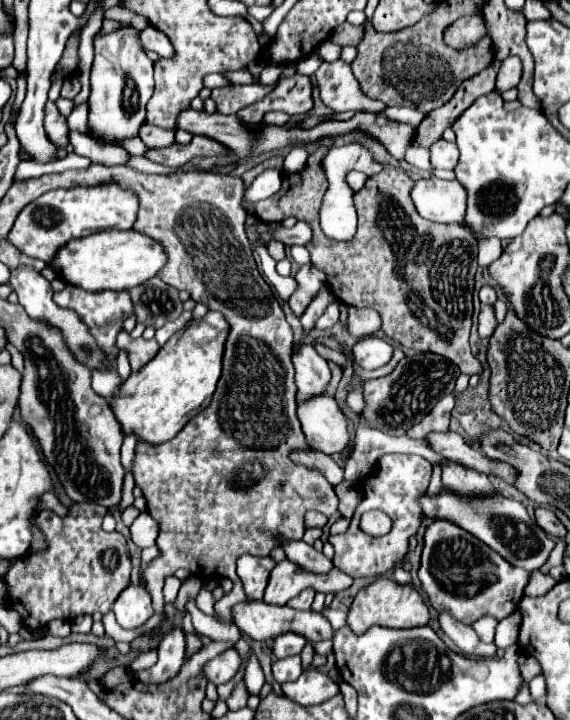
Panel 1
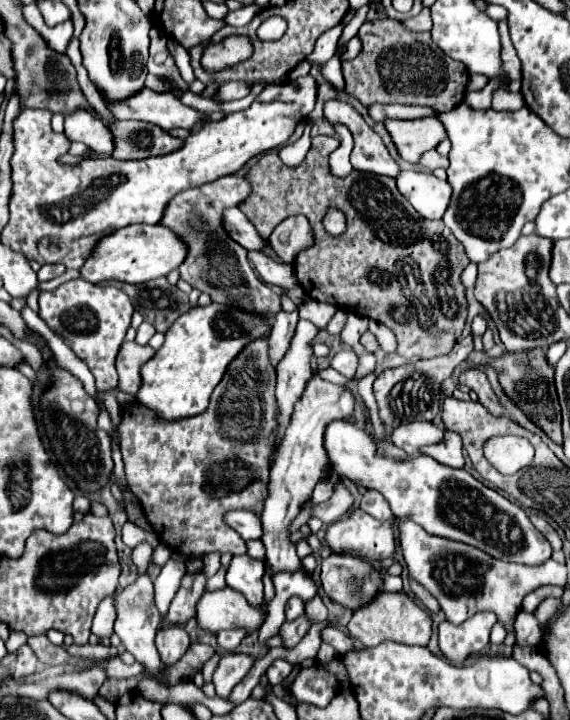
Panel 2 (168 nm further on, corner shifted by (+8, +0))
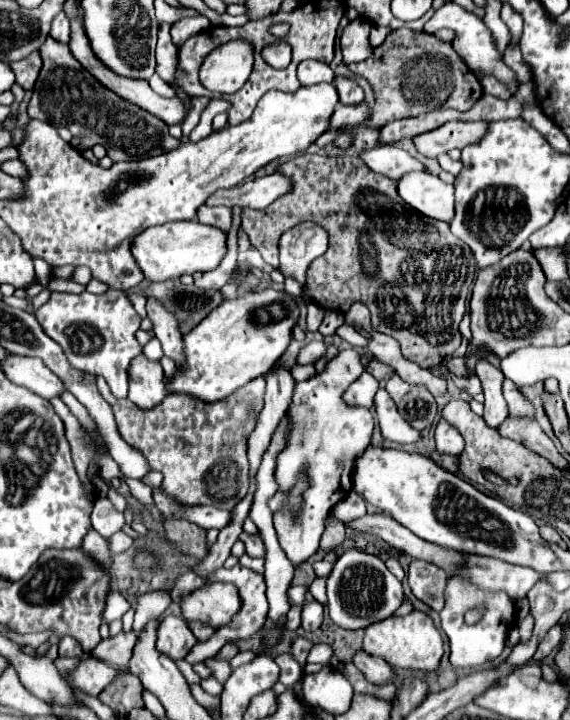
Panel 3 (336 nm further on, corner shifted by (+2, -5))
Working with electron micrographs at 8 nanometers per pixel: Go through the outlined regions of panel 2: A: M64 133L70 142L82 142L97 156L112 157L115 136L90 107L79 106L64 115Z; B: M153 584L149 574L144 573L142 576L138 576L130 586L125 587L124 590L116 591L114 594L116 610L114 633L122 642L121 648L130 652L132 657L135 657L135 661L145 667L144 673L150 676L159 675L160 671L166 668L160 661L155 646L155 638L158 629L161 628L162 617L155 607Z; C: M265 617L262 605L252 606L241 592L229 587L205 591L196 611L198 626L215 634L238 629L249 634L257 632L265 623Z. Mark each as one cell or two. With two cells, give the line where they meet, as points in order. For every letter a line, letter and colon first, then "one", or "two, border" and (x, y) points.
A: one
B: one
C: one

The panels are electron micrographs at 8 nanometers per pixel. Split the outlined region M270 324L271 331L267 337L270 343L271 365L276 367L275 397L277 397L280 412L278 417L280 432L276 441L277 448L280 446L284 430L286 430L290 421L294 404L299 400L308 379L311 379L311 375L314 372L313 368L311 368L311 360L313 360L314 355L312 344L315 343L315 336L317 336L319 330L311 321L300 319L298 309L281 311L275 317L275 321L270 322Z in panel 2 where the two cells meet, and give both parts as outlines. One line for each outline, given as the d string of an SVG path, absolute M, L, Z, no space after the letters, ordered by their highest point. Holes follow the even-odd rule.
M298 309L292 311L281 311L275 317L275 321L270 322L271 331L268 341L270 343L271 365L277 367L280 359L287 353L292 334L294 334L297 323L300 320Z
M300 319L294 334L292 334L287 353L283 355L283 359L280 359L277 364L275 397L277 397L279 405L280 416L278 421L280 432L278 433L276 448L280 446L281 439L283 439L284 430L286 430L290 421L295 402L299 400L308 379L311 379L311 375L314 372L313 368L311 368L311 360L313 360L314 355L312 344L315 343L317 333L319 333L318 327L315 327L311 321Z

